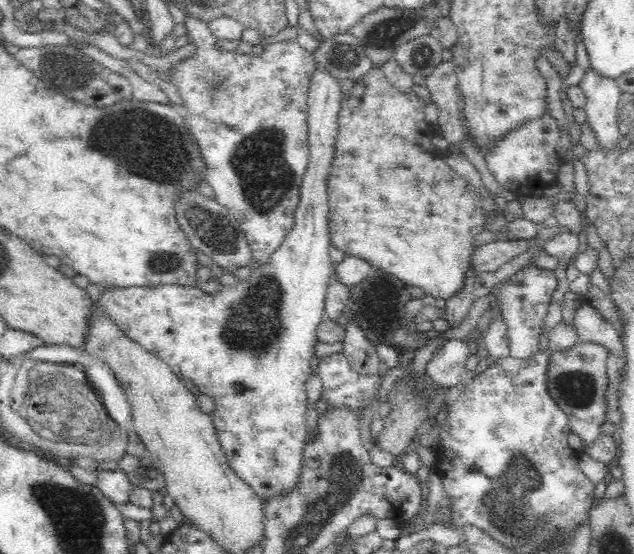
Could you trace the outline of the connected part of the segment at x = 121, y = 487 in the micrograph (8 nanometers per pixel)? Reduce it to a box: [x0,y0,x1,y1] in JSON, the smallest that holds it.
[94,467,133,507]

